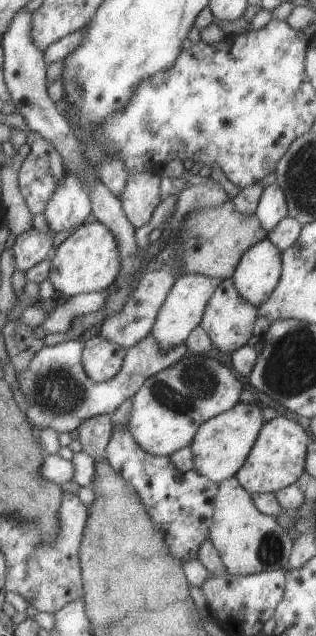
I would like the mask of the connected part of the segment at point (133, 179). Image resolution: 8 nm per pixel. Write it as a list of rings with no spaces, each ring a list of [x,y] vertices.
[[[148,171],[128,174],[118,198],[125,217],[134,229],[147,224],[154,208],[160,203],[160,178],[160,173]]]

